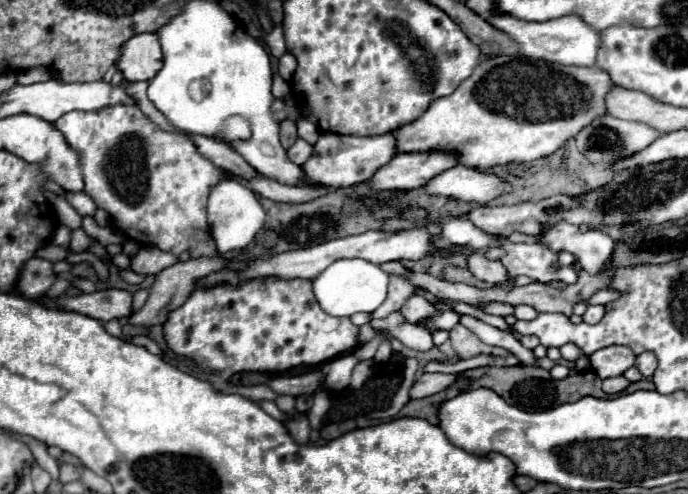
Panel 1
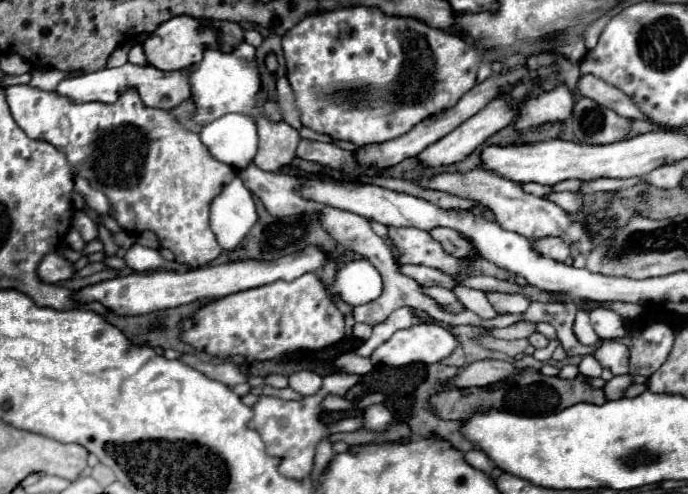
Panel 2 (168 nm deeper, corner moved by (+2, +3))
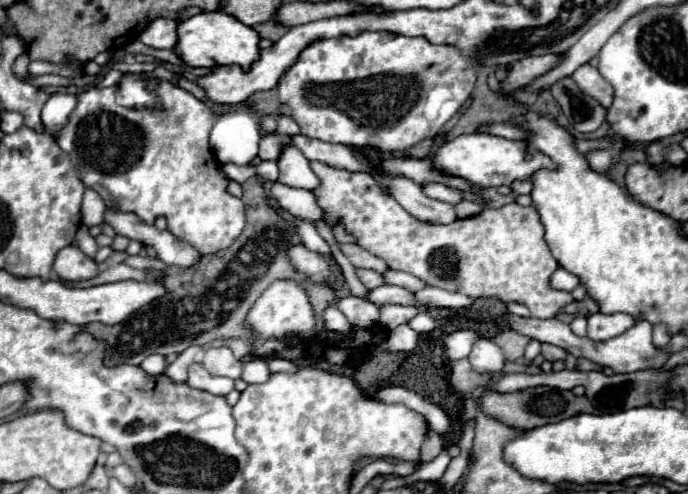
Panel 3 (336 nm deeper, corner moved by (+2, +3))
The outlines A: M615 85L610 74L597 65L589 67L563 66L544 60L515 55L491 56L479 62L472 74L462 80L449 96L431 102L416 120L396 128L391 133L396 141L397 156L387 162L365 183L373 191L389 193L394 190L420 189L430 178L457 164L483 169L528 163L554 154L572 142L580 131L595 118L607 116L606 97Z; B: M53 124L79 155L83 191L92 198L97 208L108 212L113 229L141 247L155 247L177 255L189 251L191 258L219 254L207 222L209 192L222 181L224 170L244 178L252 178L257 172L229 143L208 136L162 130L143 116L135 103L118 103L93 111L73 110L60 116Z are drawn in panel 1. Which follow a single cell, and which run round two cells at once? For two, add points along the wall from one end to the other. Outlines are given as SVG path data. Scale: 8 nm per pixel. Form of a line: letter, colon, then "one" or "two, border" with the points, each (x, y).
A: two, border (397, 154), (435, 149), (454, 154), (459, 162)
B: two, border (189, 135), (189, 139), (196, 150), (222, 171)

